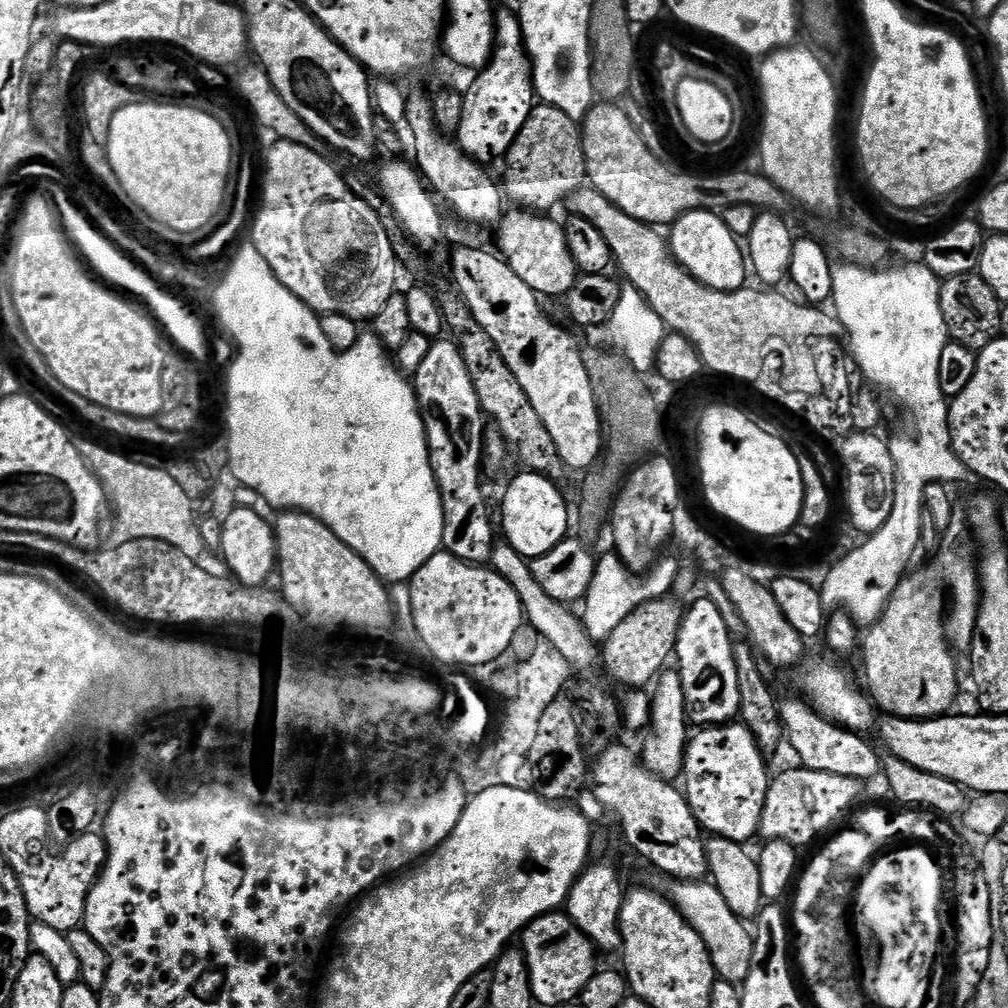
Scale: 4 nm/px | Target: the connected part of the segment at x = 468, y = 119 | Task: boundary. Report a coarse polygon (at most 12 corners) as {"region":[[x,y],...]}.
{"region":[[519,15],[464,95],[458,143],[503,161],[537,95]]}

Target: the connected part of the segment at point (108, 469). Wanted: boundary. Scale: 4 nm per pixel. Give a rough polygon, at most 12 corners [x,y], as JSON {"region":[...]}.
{"region":[[78,447],[116,511],[113,545],[154,538],[229,578],[167,467]]}

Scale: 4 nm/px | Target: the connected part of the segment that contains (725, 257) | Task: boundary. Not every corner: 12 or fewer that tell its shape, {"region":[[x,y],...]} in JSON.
{"region":[[723,215],[671,225],[673,256],[698,282],[745,287],[746,252]]}

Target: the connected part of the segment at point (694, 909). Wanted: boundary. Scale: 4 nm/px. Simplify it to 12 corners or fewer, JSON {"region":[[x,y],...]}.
{"region":[[704,880],[670,898],[708,947],[719,979],[740,986],[757,941]]}

